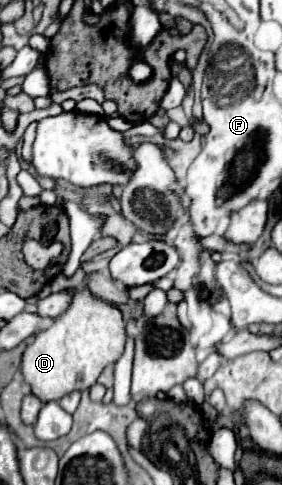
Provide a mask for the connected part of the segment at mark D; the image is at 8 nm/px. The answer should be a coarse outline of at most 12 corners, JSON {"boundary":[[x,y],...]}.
{"boundary":[[88,290],[26,346],[46,404],[88,390],[122,356],[120,310]]}

